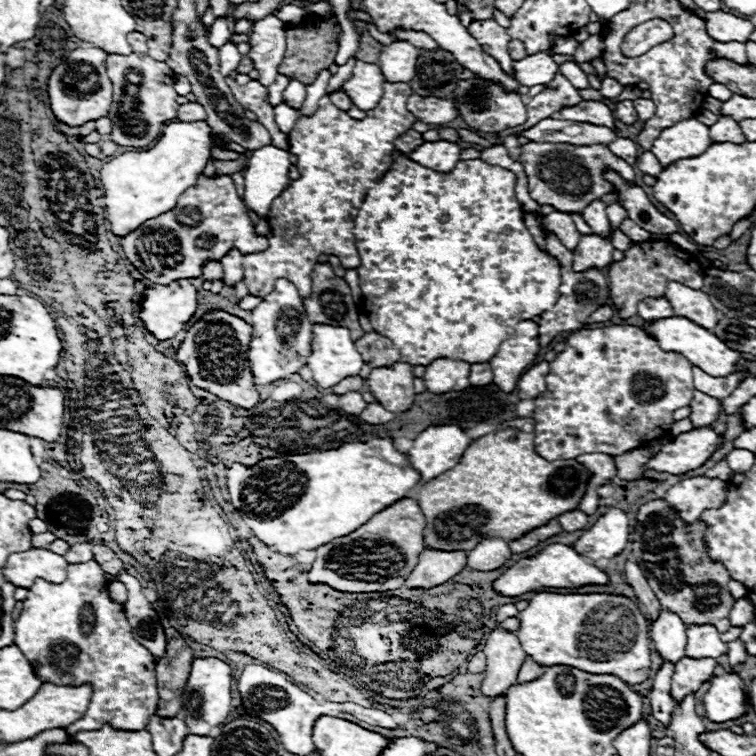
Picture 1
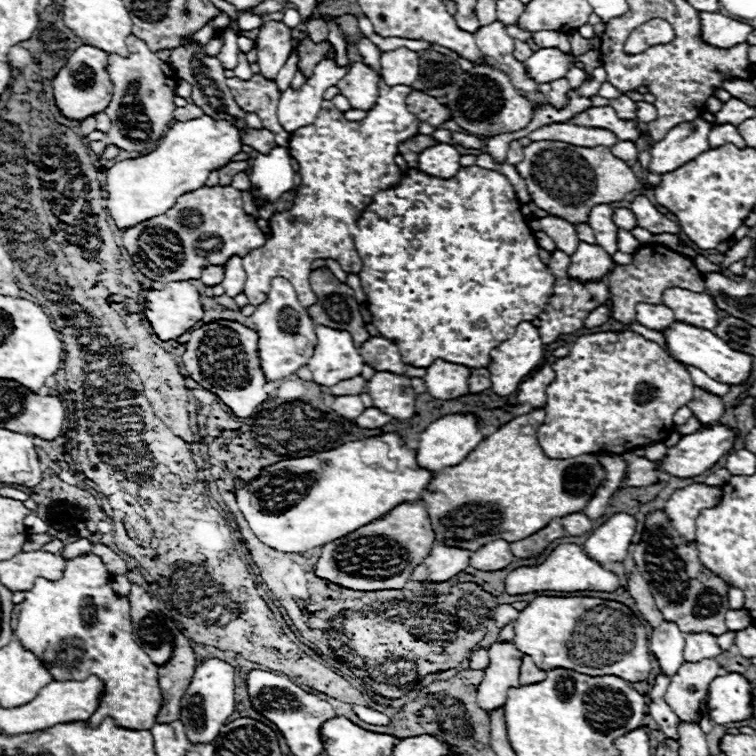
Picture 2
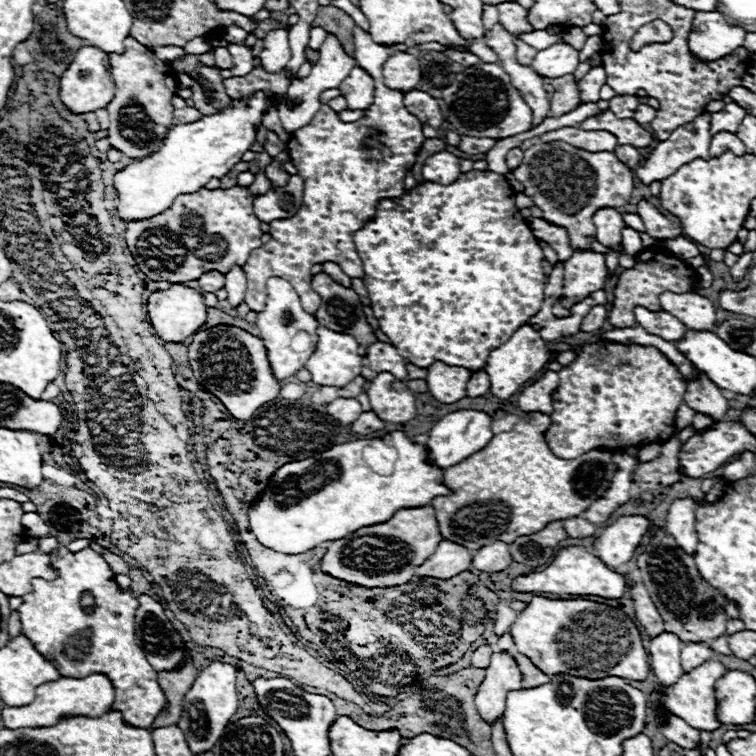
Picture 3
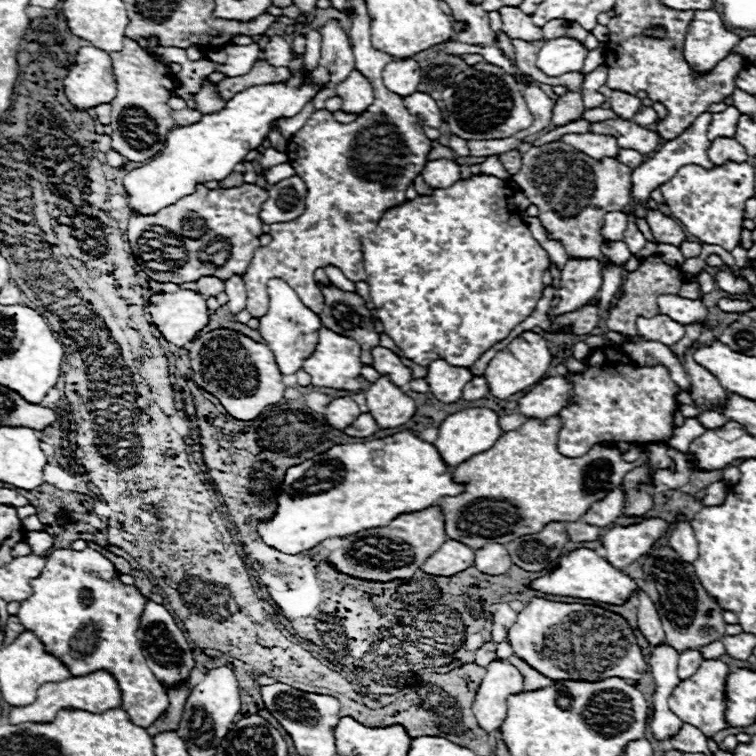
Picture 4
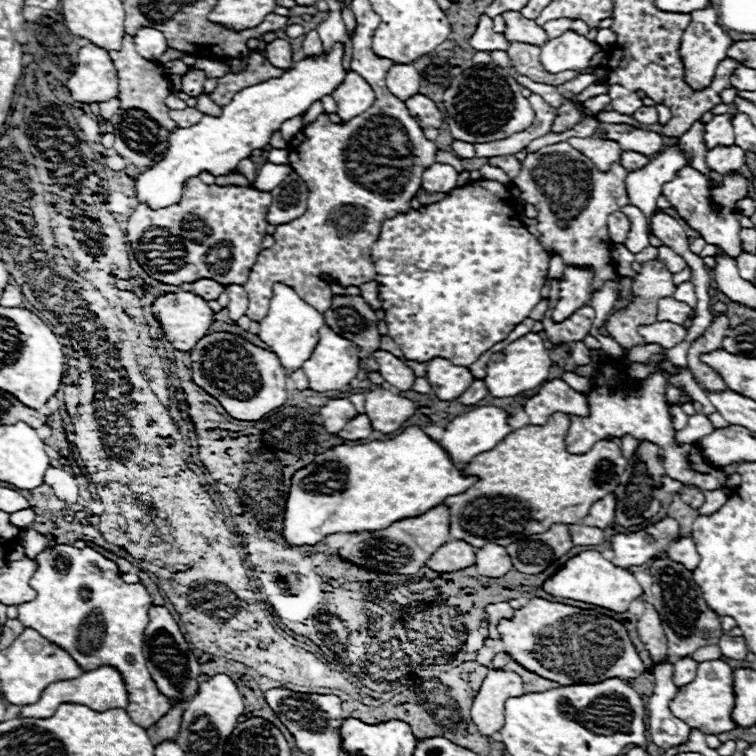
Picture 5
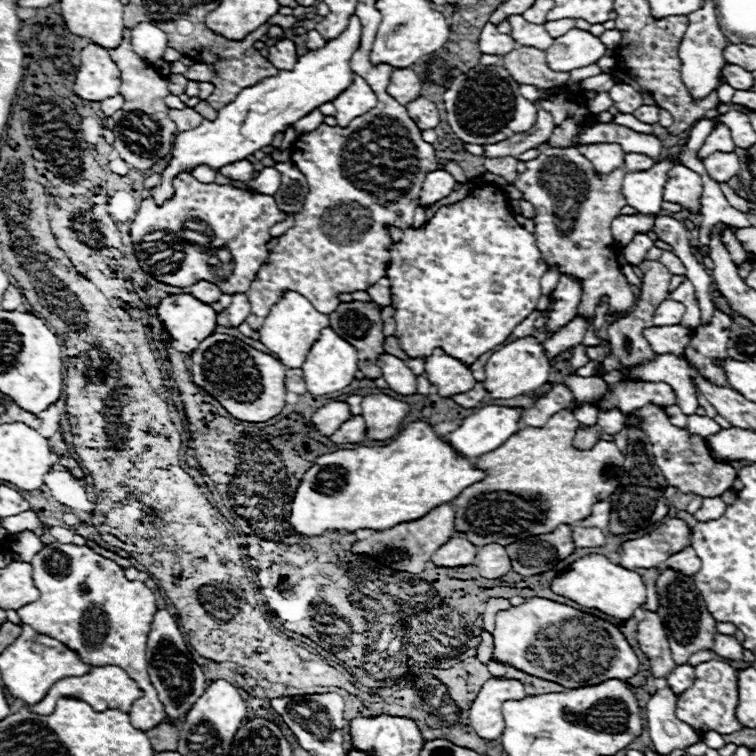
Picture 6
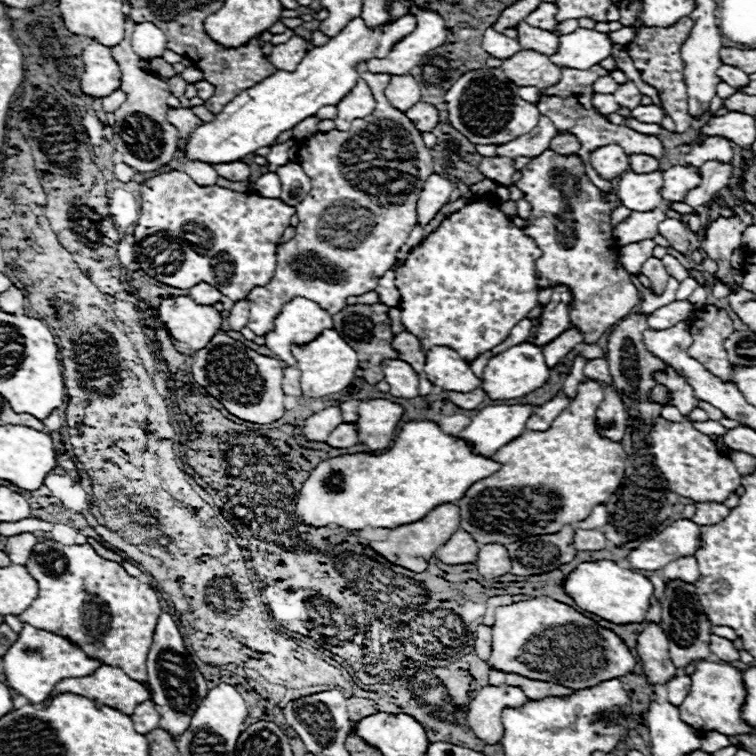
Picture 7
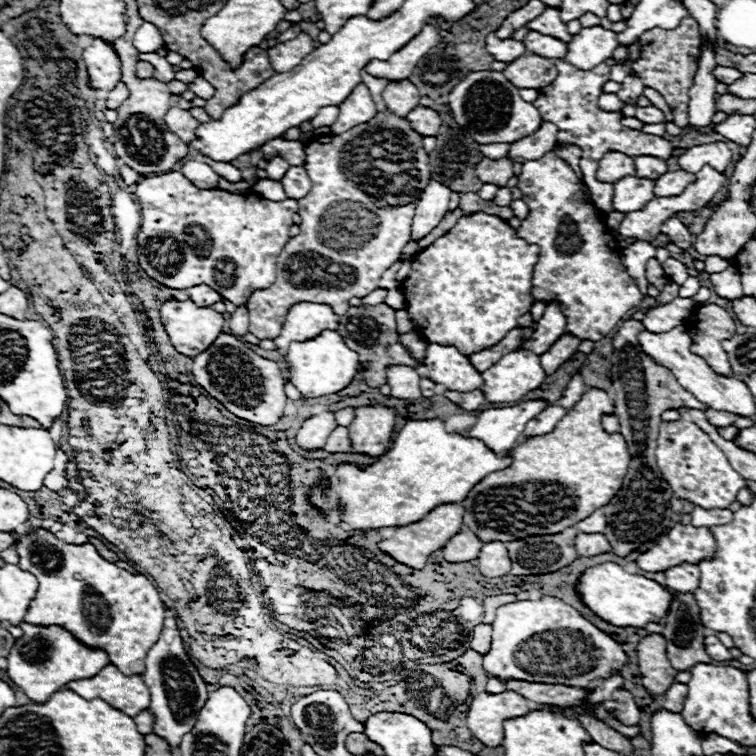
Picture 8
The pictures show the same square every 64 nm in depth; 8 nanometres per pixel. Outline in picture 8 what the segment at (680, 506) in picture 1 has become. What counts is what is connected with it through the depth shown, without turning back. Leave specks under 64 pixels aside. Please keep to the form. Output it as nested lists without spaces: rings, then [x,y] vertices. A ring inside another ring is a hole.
[[[678,564],[664,570],[664,574],[666,584],[678,592],[694,592],[700,582],[700,570],[696,564]]]

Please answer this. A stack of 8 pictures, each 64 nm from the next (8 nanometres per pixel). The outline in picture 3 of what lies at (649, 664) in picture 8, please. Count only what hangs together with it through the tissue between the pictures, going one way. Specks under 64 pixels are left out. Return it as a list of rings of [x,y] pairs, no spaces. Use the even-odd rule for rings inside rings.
[[[634,582],[630,586],[630,596],[634,600],[636,606],[636,620],[640,622],[640,626],[650,634],[650,636],[658,636],[660,632],[664,632],[664,622],[662,616],[658,614],[646,586],[642,582]]]

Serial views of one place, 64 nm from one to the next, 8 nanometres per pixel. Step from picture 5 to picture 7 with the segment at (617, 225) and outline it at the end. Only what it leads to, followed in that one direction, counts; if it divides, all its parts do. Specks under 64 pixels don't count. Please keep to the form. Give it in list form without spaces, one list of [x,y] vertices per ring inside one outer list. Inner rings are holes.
[[[660,206],[650,212],[632,212],[612,232],[618,246],[626,246],[630,242],[638,242],[644,238],[654,238],[658,234],[658,222],[666,218],[666,214],[664,214],[666,208],[668,206]]]

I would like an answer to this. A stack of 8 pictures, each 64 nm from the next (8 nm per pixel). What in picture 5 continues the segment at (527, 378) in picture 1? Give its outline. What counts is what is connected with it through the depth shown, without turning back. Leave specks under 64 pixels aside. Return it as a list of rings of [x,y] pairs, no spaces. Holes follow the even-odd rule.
[[[554,378],[544,382],[538,394],[526,400],[524,412],[528,414],[530,424],[542,426],[554,412],[570,412],[578,416],[588,416],[588,406],[582,394],[572,390],[564,380]]]

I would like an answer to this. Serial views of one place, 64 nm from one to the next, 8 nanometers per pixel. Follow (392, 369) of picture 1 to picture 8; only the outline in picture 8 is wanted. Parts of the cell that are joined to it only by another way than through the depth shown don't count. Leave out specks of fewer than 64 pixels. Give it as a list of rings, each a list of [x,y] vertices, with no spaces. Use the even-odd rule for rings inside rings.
[[[360,406],[356,418],[348,426],[352,448],[368,456],[380,456],[386,452],[392,440],[396,422],[396,410],[390,406]]]

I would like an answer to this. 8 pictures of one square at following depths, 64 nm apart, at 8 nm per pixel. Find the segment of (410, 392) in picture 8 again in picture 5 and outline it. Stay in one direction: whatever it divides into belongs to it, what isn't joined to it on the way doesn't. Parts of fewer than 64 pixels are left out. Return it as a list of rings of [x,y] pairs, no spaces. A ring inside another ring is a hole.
[[[378,350],[374,354],[374,360],[378,362],[378,372],[382,374],[382,378],[390,386],[394,386],[398,390],[410,390],[412,388],[412,384],[416,380],[412,368],[402,364],[394,354],[390,354],[386,350]]]

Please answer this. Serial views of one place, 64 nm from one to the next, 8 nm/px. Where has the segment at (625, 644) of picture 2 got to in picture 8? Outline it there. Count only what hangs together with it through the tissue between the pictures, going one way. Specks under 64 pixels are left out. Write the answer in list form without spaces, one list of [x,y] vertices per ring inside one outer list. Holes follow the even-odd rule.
[[[552,596],[500,606],[496,610],[496,620],[492,622],[490,652],[482,656],[482,660],[482,666],[490,676],[576,688],[590,688],[594,682],[612,676],[614,668],[628,664],[626,652],[610,634],[602,632],[578,610]]]

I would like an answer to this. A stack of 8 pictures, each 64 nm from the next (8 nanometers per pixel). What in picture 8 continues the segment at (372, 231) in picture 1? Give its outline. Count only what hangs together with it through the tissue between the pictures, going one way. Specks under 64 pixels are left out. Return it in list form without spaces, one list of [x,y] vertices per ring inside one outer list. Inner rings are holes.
[[[486,212],[460,216],[454,228],[412,258],[410,274],[402,282],[406,312],[416,332],[428,344],[456,344],[466,356],[498,344],[512,328],[516,328],[518,318],[532,308],[534,298],[530,296],[530,288],[538,252],[540,248],[536,248],[536,244],[518,238],[516,230],[500,216]]]

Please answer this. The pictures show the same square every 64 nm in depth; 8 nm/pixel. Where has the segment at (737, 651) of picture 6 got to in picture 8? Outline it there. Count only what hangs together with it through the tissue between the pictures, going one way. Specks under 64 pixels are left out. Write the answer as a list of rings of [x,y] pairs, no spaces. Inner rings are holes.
[[[706,636],[704,644],[706,644],[706,652],[710,654],[712,660],[732,660],[730,650],[716,636]]]

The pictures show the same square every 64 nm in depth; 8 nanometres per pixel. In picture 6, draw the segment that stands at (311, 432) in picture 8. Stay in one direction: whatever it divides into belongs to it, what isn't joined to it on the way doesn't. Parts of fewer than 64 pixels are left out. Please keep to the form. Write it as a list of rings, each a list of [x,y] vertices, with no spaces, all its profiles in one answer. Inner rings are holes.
[[[330,402],[316,410],[316,414],[312,416],[312,424],[324,436],[332,436],[332,432],[336,432],[336,428],[340,428],[340,424],[344,424],[344,420],[350,420],[350,418],[352,414],[346,402]]]

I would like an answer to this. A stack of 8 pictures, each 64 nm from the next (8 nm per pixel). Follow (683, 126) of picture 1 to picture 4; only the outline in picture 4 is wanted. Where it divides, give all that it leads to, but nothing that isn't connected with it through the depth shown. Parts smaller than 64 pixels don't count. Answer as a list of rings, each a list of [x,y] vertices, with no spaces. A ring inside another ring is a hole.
[[[708,112],[700,114],[680,136],[664,142],[644,164],[640,164],[634,172],[632,172],[632,194],[636,200],[640,200],[642,204],[650,198],[650,192],[654,188],[658,188],[660,184],[664,184],[666,180],[670,180],[678,168],[686,166],[686,164],[700,164],[710,170],[713,167],[712,162],[708,160],[708,148],[710,148],[710,140],[708,140],[708,124],[710,124],[712,116]]]

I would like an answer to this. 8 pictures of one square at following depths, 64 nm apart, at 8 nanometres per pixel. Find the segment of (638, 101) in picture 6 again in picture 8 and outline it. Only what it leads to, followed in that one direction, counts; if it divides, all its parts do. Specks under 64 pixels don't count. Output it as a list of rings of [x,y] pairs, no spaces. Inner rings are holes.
[[[628,76],[624,82],[622,82],[622,88],[616,92],[616,96],[624,102],[624,104],[632,104],[636,106],[636,100],[642,96],[642,90],[644,90],[644,84],[638,76]]]

